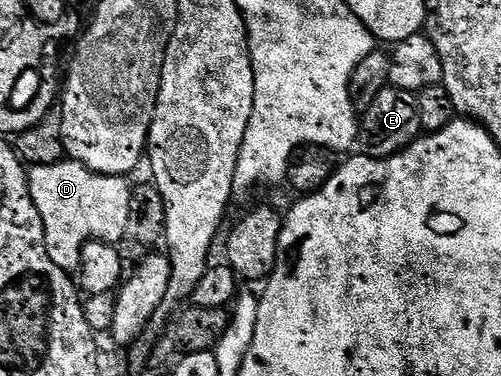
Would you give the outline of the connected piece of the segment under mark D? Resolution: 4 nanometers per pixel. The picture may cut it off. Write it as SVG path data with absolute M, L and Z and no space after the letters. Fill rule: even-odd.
M72 159L54 165L34 165L28 175L33 202L43 219L47 255L51 255L55 267L66 271L80 270L81 252L88 241L124 241L133 194L125 177L96 173Z

